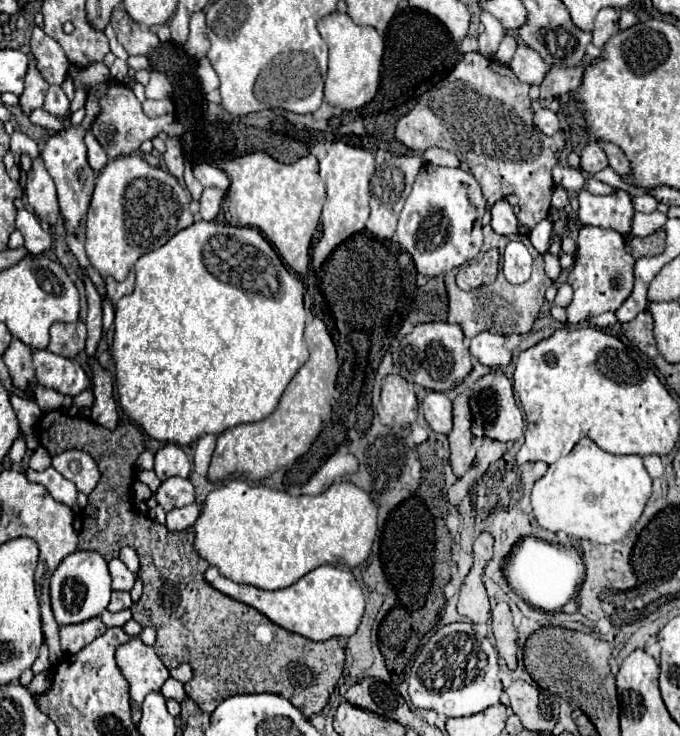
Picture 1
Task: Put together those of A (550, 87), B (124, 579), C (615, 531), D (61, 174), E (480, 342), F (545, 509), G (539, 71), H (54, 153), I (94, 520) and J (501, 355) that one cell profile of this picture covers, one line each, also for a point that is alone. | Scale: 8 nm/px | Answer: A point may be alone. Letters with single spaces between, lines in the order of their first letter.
A
B
C F
D H
E J
G
I

